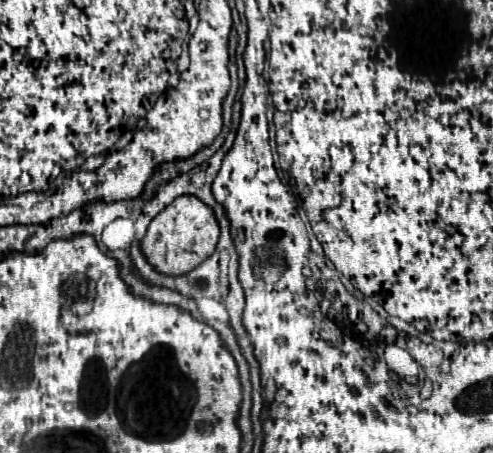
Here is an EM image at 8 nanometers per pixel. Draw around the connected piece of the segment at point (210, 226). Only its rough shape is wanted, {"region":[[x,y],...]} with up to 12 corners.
{"region":[[182,196],[140,242],[156,272],[184,276],[214,252],[220,228]]}

